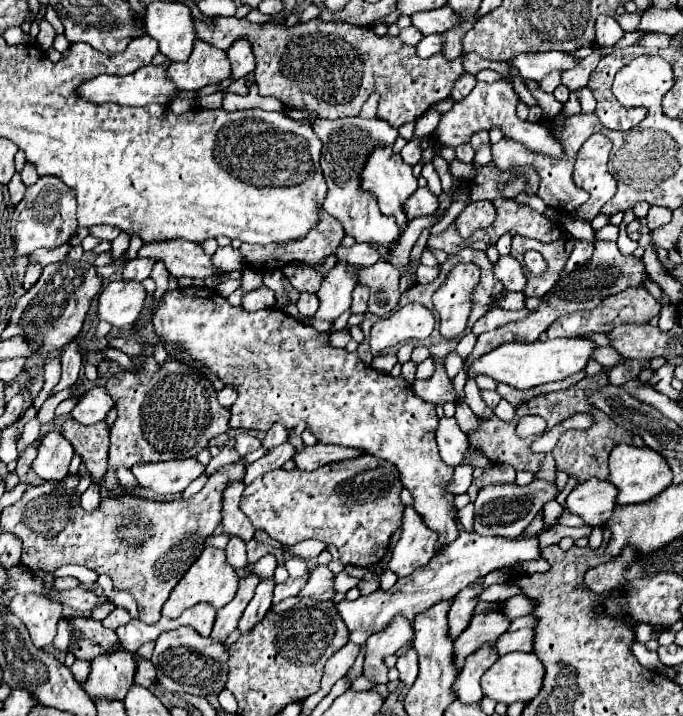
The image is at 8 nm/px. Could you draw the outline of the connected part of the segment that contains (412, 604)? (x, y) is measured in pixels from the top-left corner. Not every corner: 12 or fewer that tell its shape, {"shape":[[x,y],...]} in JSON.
{"shape":[[461,529],[391,591],[337,603],[361,645],[491,571],[541,557],[539,535]]}

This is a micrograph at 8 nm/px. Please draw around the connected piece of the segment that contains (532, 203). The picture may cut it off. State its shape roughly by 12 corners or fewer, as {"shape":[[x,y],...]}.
{"shape":[[522,193],[516,197],[518,204],[525,203],[541,214],[547,207],[536,195]]}

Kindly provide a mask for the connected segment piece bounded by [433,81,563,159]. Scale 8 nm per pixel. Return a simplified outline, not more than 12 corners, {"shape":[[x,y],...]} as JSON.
{"shape":[[509,81],[477,83],[441,115],[433,141],[463,145],[501,127],[529,149],[563,157],[543,125],[519,121]]}

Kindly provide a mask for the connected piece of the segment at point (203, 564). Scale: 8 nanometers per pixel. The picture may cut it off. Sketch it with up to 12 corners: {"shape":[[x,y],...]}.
{"shape":[[205,547],[163,605],[165,617],[207,601],[225,607],[239,575]]}

